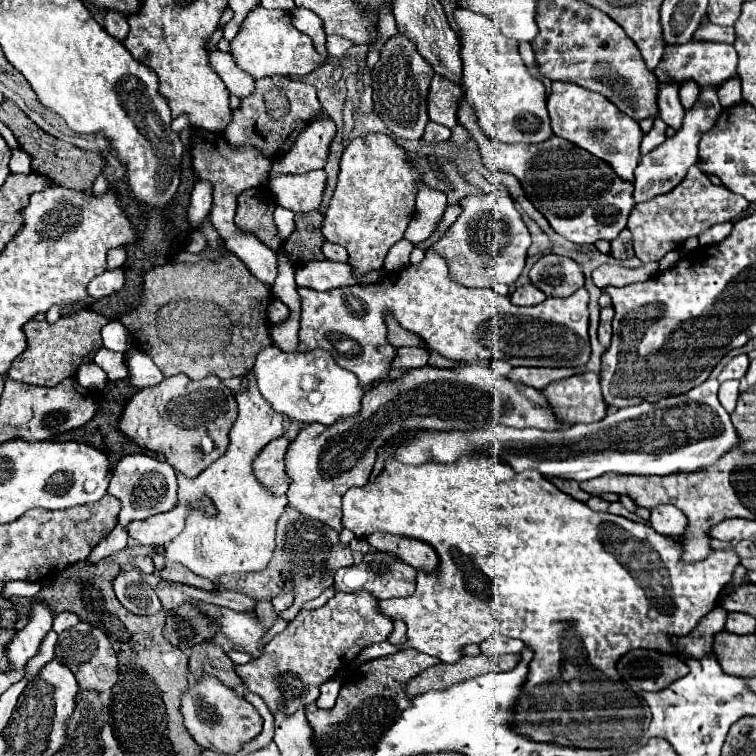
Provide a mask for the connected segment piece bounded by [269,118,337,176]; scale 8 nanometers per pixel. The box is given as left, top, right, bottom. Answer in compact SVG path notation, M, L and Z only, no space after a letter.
M329 118L309 122L307 128L299 134L295 146L287 154L273 160L269 176L301 174L323 168L329 160L329 148L335 132L337 128Z

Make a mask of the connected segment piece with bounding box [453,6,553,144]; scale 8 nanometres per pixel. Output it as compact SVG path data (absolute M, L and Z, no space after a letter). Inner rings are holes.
M455 8L453 20L461 34L461 88L475 112L479 128L497 142L543 142L551 134L549 114L545 108L545 86L533 78L519 54L519 42L507 38L497 22L467 10Z

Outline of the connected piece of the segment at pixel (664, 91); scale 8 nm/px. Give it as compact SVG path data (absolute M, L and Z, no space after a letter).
M659 82L657 108L659 108L659 118L663 118L667 126L675 130L681 126L685 110L679 100L679 86L675 86L675 82Z

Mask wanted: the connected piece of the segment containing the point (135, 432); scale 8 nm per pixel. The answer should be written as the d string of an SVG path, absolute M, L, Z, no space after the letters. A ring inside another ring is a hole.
M177 374L177 376L165 378L159 386L139 390L125 406L119 428L135 444L163 454L177 472L183 472L185 476L195 478L201 470L205 470L213 460L217 460L227 450L229 430L235 418L237 418L235 394L217 376L205 376L201 380L191 380L185 374Z

